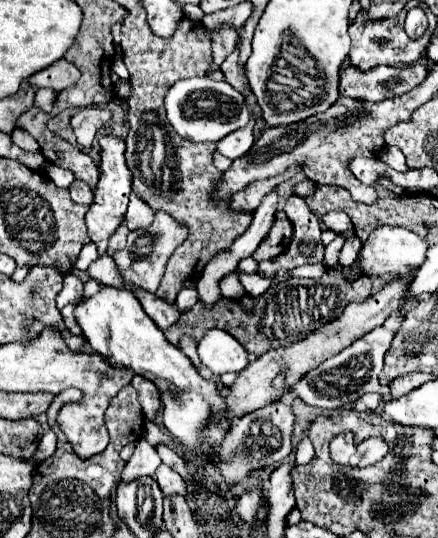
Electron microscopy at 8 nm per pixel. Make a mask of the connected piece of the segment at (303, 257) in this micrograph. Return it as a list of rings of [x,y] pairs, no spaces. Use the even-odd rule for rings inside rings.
[[[291,196],[283,210],[293,222],[293,238],[281,256],[271,262],[259,262],[259,274],[263,278],[269,278],[277,268],[297,268],[303,264],[323,262],[325,248],[321,244],[319,218],[305,206],[301,196]]]

